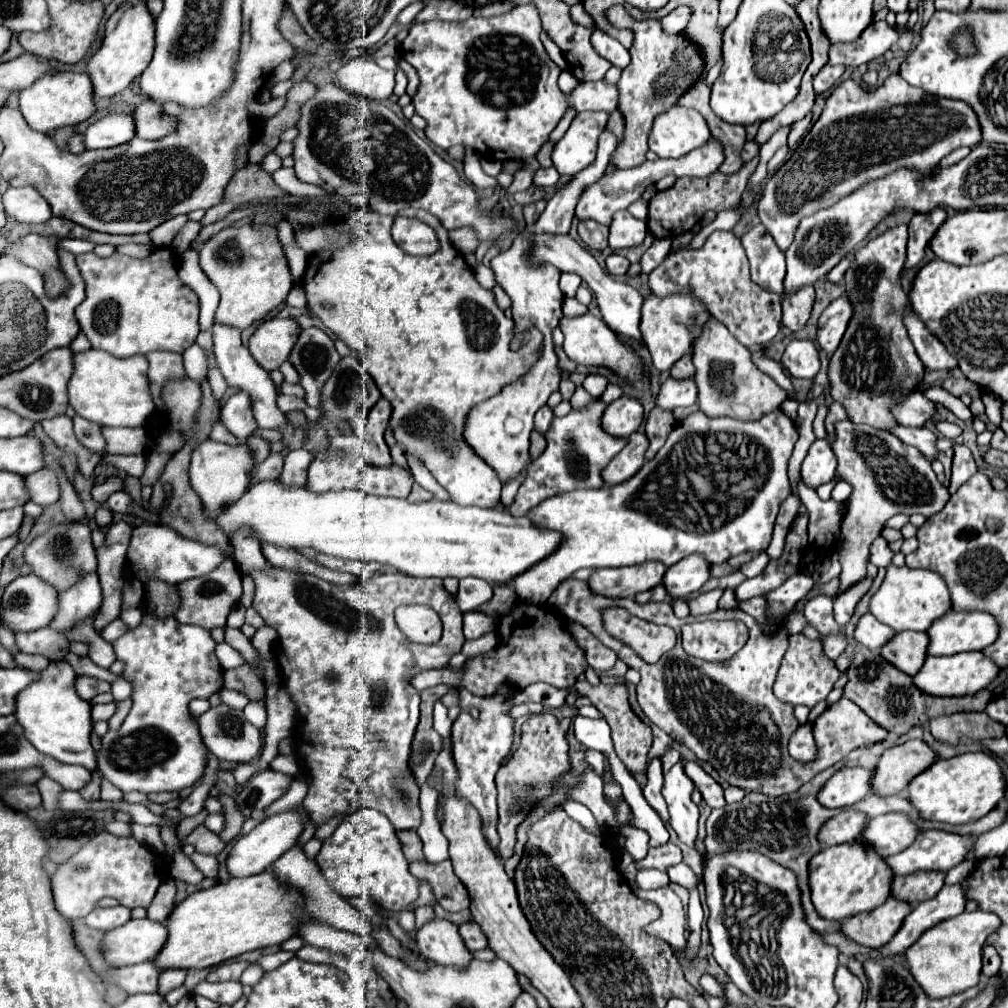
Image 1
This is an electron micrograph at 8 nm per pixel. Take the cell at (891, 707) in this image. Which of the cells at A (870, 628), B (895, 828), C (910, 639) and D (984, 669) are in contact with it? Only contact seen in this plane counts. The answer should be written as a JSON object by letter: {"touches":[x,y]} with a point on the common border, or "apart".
{"A":{"touches":[869,647]},"B":"apart","C":{"touches":[894,665]},"D":{"touches":[944,696]}}

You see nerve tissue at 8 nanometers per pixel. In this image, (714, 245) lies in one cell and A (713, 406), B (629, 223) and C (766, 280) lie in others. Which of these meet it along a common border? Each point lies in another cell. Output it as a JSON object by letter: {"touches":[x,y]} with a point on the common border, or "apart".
{"A":{"touches":[730,332]},"B":"apart","C":{"touches":[750,274]}}

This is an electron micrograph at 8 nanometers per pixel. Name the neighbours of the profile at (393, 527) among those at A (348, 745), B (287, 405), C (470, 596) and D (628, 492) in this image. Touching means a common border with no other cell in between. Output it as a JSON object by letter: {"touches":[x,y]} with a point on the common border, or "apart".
{"A":{"touches":[419,577]},"B":"apart","C":{"touches":[479,578]},"D":{"touches":[545,557]}}

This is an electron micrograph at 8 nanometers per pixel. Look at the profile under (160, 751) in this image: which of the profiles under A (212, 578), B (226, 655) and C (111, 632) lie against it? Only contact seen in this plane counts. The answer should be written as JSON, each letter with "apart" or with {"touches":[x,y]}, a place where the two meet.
{"A":{"touches":[191,624]},"B":{"touches":[218,658]},"C":{"touches":[120,636]}}

